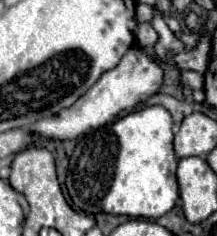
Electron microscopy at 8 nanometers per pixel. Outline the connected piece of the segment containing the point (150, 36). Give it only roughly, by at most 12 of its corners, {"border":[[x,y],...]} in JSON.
{"border":[[150,23],[138,25],[136,41],[150,49],[158,41],[158,33]]}

